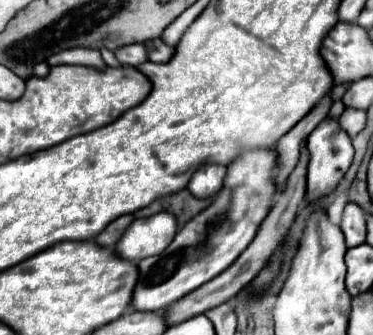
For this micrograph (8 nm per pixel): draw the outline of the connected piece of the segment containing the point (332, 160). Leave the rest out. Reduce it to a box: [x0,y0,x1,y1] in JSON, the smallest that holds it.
[305,119,353,203]

